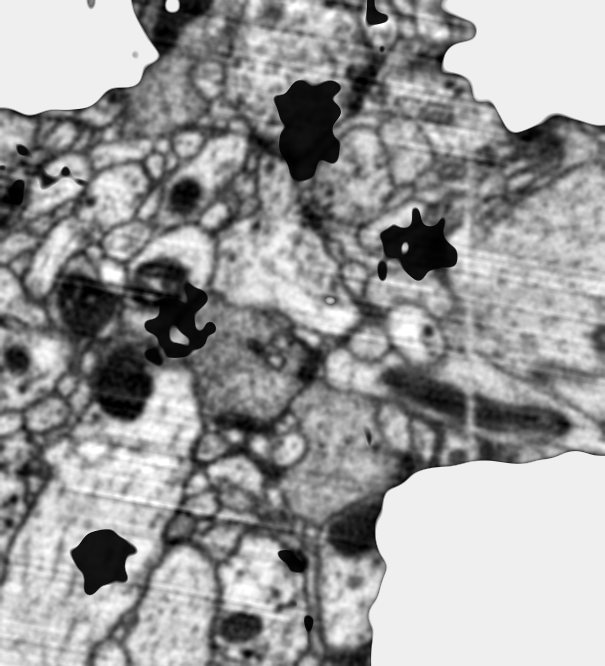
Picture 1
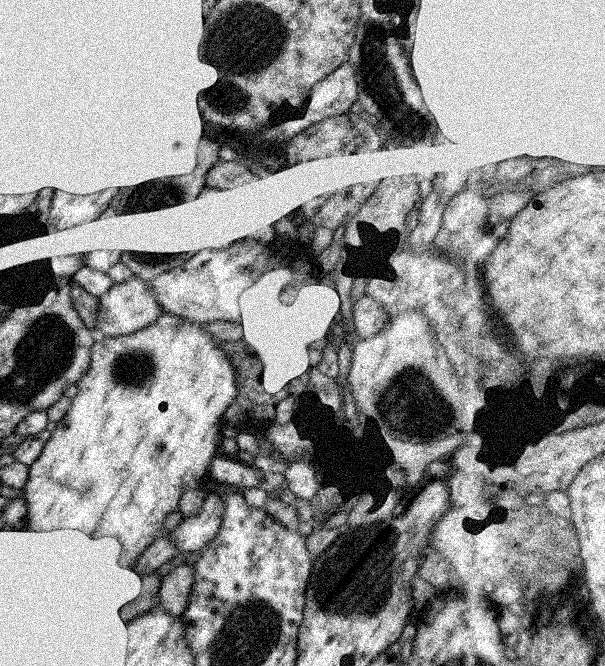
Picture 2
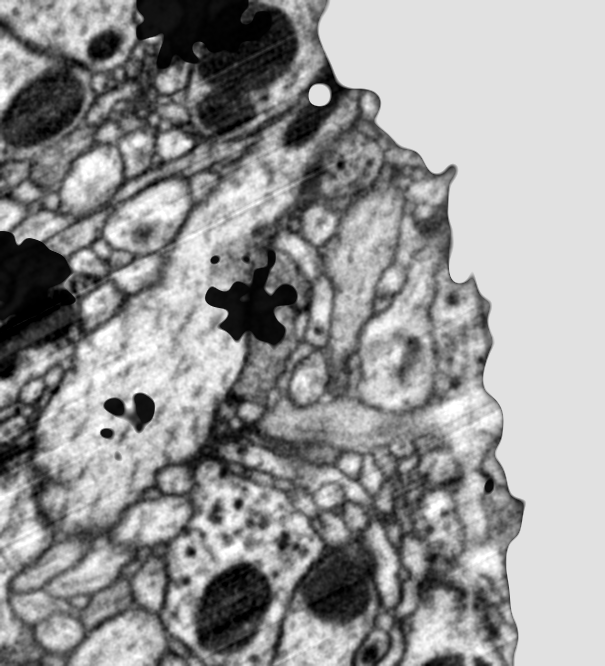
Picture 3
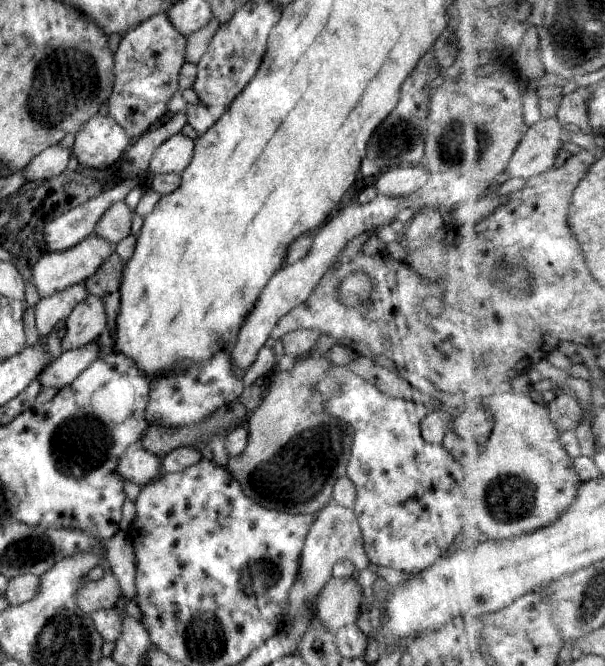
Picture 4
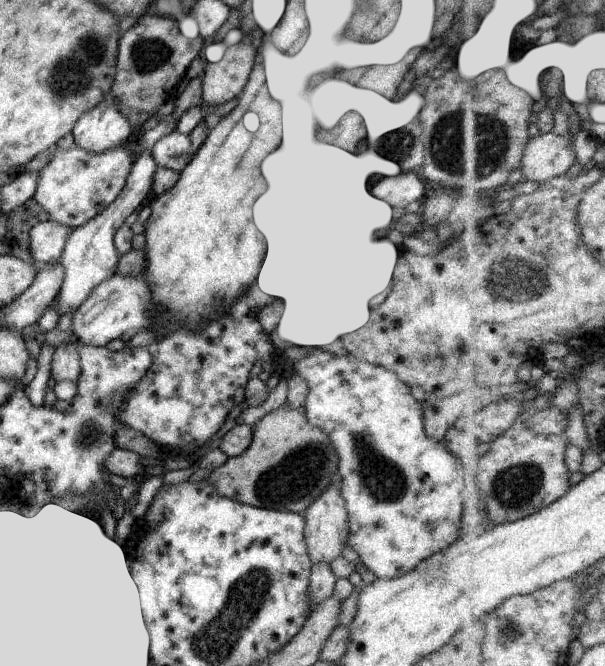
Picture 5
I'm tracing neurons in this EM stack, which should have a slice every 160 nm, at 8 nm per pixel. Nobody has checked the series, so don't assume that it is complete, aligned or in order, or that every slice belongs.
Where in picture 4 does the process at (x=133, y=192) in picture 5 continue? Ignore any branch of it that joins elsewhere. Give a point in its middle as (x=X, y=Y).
(x=50, y=310)

